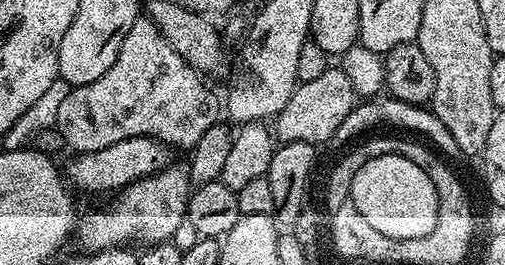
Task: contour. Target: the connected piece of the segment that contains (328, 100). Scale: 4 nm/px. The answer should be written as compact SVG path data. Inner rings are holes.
M332 66L324 70L320 78L315 78L312 82L301 82L295 87L292 98L288 98L284 110L278 112L272 128L282 144L304 142L315 146L329 145L336 130L340 130L340 122L344 122L344 118L348 118L355 107L352 82L348 82L348 76L342 72L341 67Z

